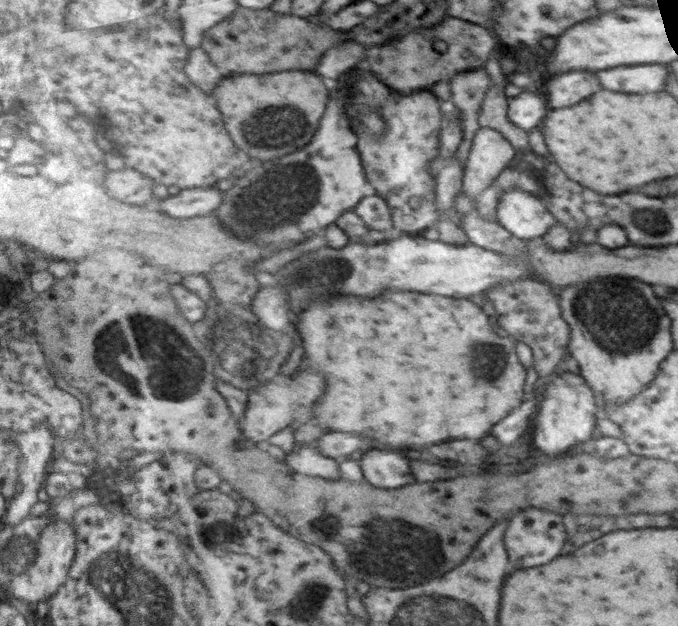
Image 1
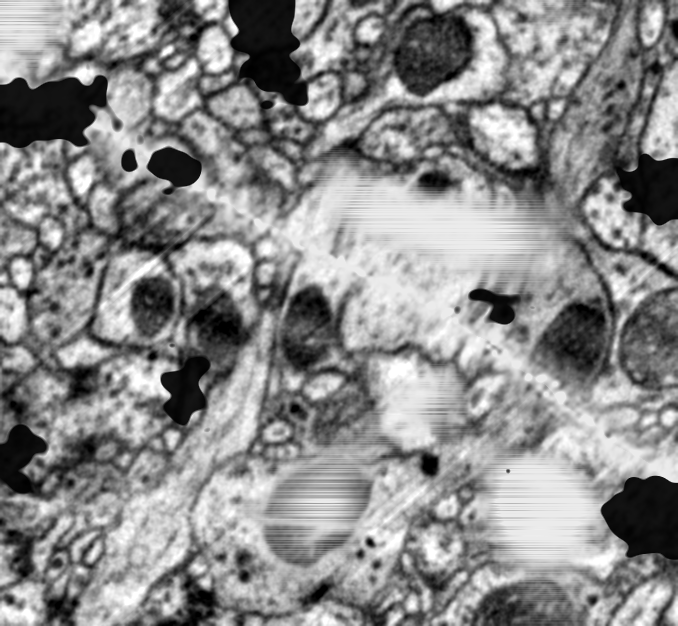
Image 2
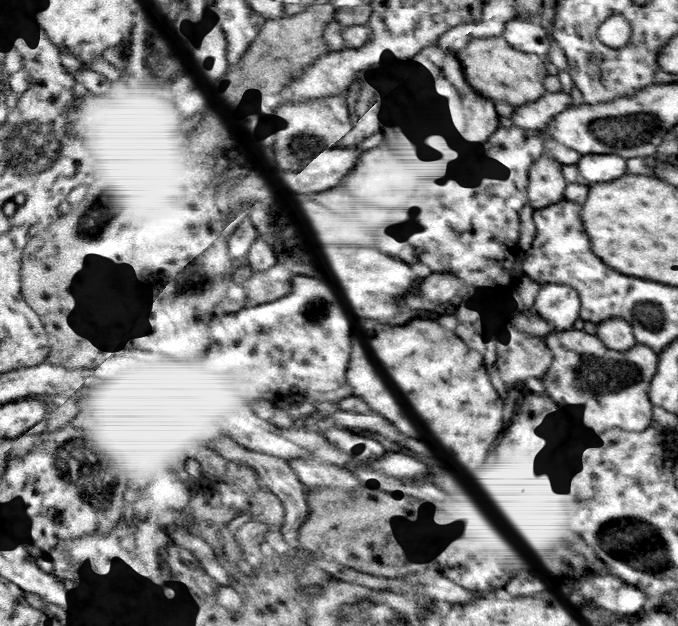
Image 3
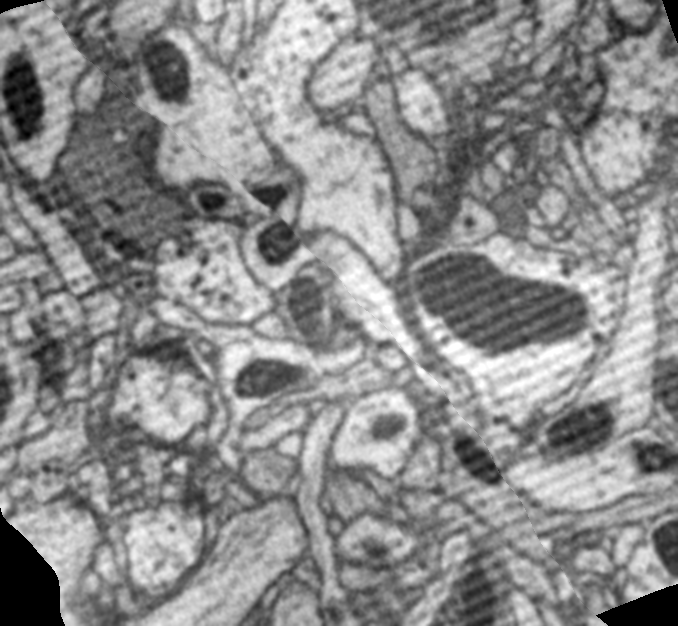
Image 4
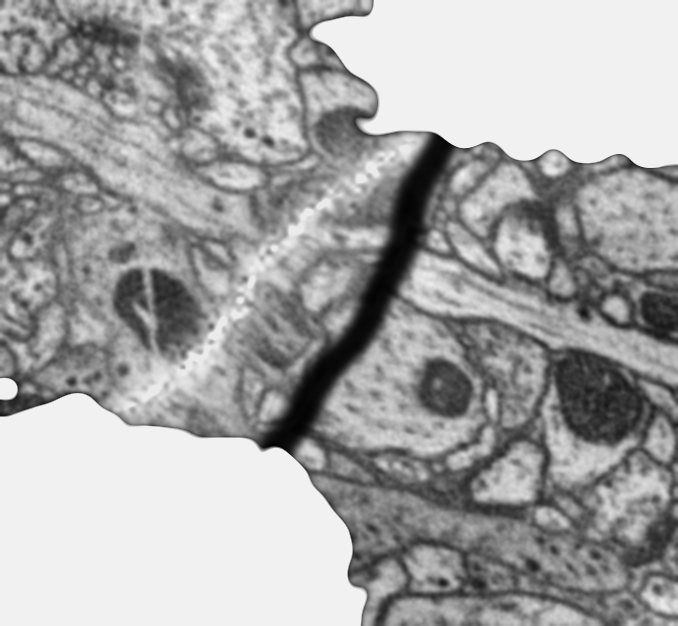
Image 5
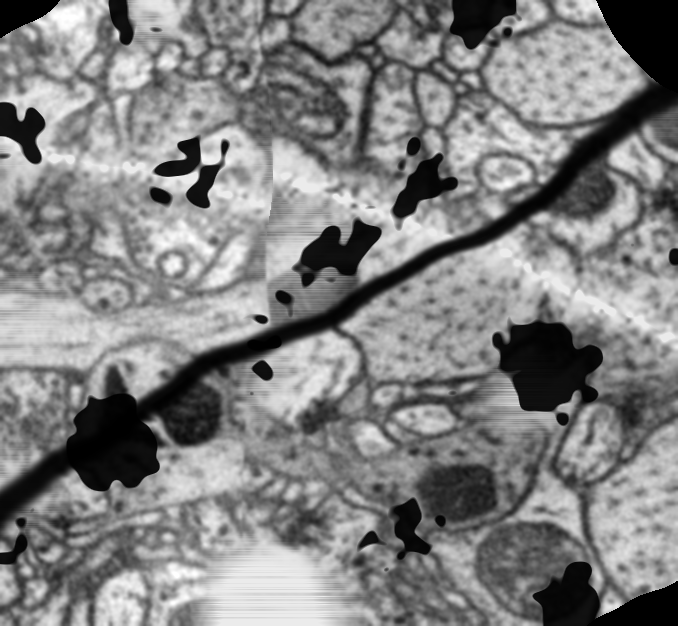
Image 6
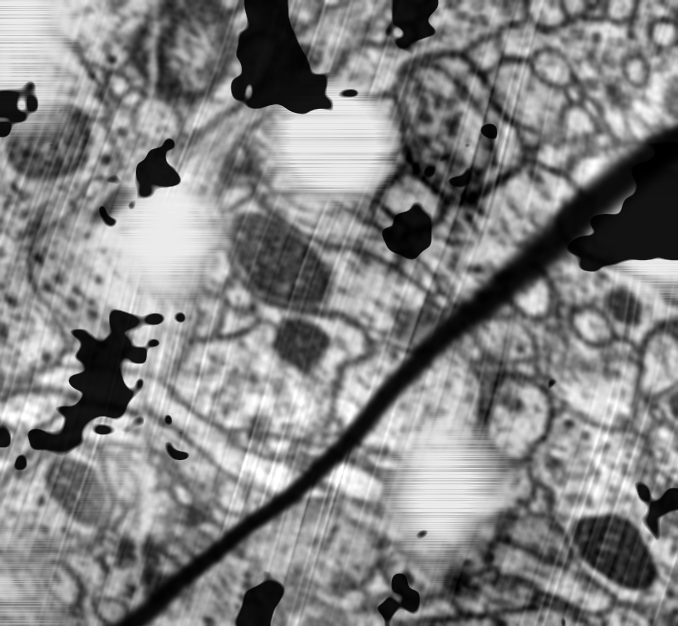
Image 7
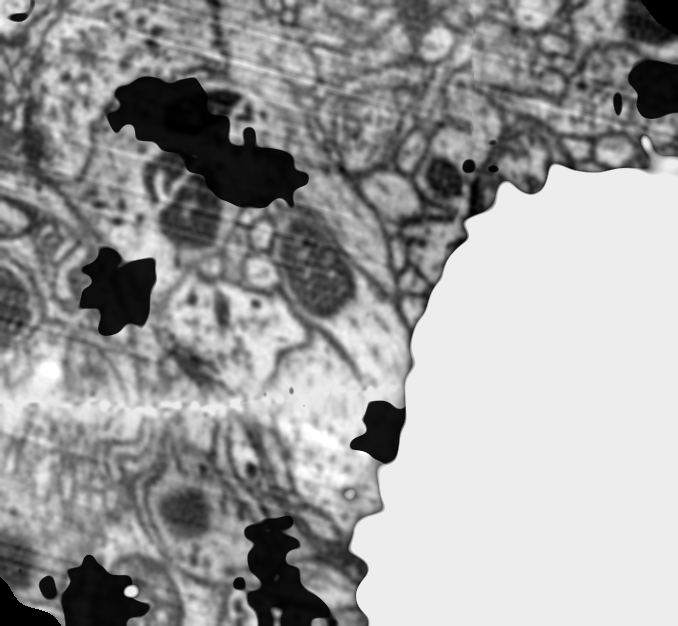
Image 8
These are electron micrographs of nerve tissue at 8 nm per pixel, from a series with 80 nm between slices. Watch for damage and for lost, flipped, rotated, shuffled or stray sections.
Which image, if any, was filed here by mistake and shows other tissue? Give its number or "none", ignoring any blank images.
4

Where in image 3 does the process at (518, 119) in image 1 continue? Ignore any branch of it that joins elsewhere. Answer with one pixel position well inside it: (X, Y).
(599, 169)

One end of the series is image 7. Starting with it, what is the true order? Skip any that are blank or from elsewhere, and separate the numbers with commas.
7, 3, 8, 6, 2, 1, 5

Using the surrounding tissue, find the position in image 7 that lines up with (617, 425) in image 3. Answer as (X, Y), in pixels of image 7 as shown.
(601, 426)

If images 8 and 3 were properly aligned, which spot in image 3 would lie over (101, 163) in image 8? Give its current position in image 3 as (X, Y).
(55, 320)

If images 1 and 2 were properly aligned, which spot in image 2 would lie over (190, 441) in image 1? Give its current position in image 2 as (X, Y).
(407, 506)

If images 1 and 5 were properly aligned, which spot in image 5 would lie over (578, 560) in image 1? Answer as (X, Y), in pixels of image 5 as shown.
(480, 609)

